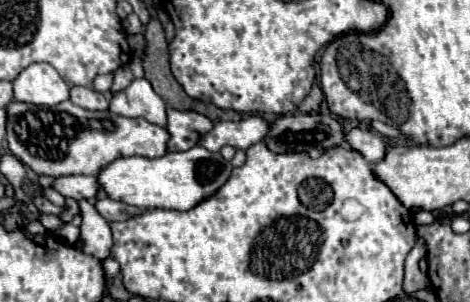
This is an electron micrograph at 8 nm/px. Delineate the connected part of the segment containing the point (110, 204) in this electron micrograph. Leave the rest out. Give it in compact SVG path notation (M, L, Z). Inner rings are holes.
M111 197L97 199L95 207L97 207L97 211L99 211L109 223L113 223L113 221L127 221L127 219L131 219L131 217L137 217L137 215L145 213L145 209L131 207L131 205L123 203L123 201L115 201L115 199L111 199Z

